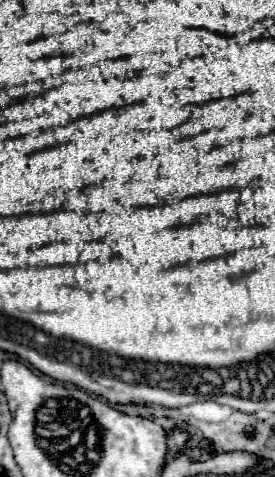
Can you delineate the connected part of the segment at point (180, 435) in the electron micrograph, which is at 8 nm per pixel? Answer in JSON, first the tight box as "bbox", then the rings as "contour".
{"bbox":[167,431,189,461],"contour":[[[175,431],[173,435],[169,435],[169,439],[167,439],[167,443],[169,443],[169,455],[167,455],[167,461],[173,459],[173,453],[175,453],[177,449],[181,449],[181,447],[185,445],[187,439],[189,439],[189,437],[187,437],[185,431]]]}

